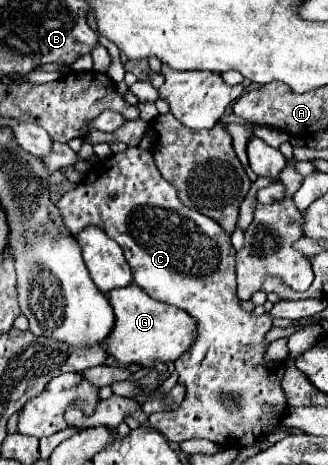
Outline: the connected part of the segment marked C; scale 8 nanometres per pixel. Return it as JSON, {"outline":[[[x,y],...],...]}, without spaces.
{"outline":[[[127,147],[123,153],[115,153],[115,155],[107,157],[107,159],[97,161],[93,169],[95,169],[95,171],[87,173],[85,179],[83,179],[75,189],[67,191],[67,193],[57,201],[57,209],[59,209],[61,217],[63,217],[65,227],[67,227],[73,235],[75,235],[77,231],[85,229],[87,225],[97,225],[97,227],[101,227],[113,241],[117,241],[117,243],[121,245],[123,255],[125,255],[127,263],[131,265],[133,281],[135,281],[149,297],[159,299],[159,301],[165,301],[165,303],[171,303],[171,305],[177,305],[179,309],[187,311],[187,313],[197,321],[197,331],[195,331],[195,341],[193,341],[193,345],[187,349],[187,353],[183,353],[183,355],[175,361],[175,369],[177,369],[177,373],[179,373],[179,383],[185,385],[185,389],[187,389],[185,399],[183,399],[181,407],[175,411],[153,413],[153,415],[149,417],[149,425],[151,425],[153,429],[157,429],[159,433],[163,433],[163,435],[165,435],[169,441],[173,441],[173,443],[181,443],[181,441],[187,441],[187,439],[209,439],[209,441],[213,441],[213,443],[217,443],[217,445],[221,445],[221,447],[225,447],[225,449],[229,449],[229,447],[231,447],[231,449],[241,449],[241,447],[247,447],[247,445],[259,441],[259,439],[261,439],[261,431],[263,431],[261,415],[263,415],[265,407],[267,407],[267,405],[277,405],[277,413],[279,413],[279,415],[285,411],[285,403],[287,403],[287,401],[285,401],[285,395],[283,395],[283,389],[281,389],[281,379],[283,379],[283,367],[285,367],[285,365],[283,365],[283,363],[269,363],[269,361],[263,359],[263,351],[265,351],[263,337],[265,337],[265,333],[271,329],[271,317],[269,317],[267,313],[261,315],[261,317],[255,317],[255,315],[251,315],[249,311],[241,309],[241,305],[239,305],[239,299],[237,299],[237,293],[235,293],[235,291],[237,291],[237,285],[235,285],[235,281],[237,281],[237,277],[235,277],[235,251],[233,251],[233,247],[231,247],[229,235],[227,235],[215,221],[211,221],[209,217],[205,217],[205,215],[201,215],[199,211],[193,211],[193,209],[185,207],[185,205],[181,205],[181,201],[179,201],[179,197],[177,197],[173,185],[171,185],[169,181],[161,179],[161,173],[159,173],[159,169],[155,167],[155,161],[153,161],[151,151],[141,151],[139,147]]]}

